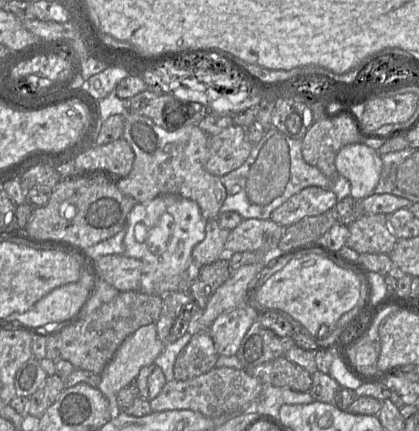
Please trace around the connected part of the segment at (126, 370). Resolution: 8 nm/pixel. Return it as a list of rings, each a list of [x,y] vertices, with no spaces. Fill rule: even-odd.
[[[155,323],[140,327],[123,341],[100,374],[98,386],[113,413],[121,411],[117,403],[120,389],[135,380],[141,368],[154,363],[164,348],[165,345],[157,336]]]

